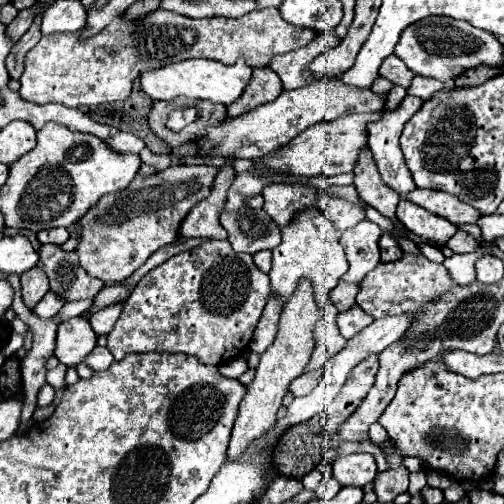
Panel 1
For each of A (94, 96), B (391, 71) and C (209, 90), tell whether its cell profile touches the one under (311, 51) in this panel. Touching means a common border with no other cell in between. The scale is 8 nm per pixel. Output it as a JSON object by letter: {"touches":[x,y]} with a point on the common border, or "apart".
{"A":{"touches":[292,49]},"B":"apart","C":"apart"}

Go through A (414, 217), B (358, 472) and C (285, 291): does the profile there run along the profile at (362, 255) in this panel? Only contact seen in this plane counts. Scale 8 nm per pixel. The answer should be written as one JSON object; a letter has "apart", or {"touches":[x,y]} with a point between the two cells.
{"A":"apart","B":"apart","C":{"touches":[344,254]}}

